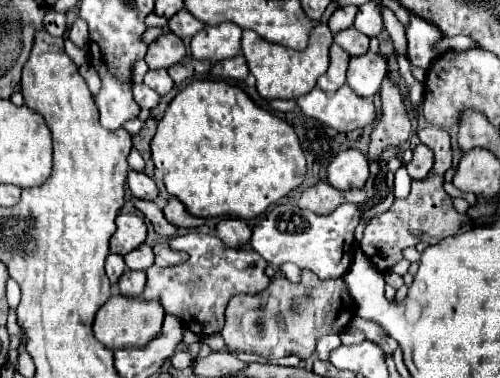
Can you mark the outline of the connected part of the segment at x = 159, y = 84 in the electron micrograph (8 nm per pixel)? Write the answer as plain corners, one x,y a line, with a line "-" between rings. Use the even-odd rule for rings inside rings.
162,68
162,70
148,70
148,74
144,76
144,84
150,86
152,90
156,90
160,96
168,94
174,86
172,78
168,76
168,72

